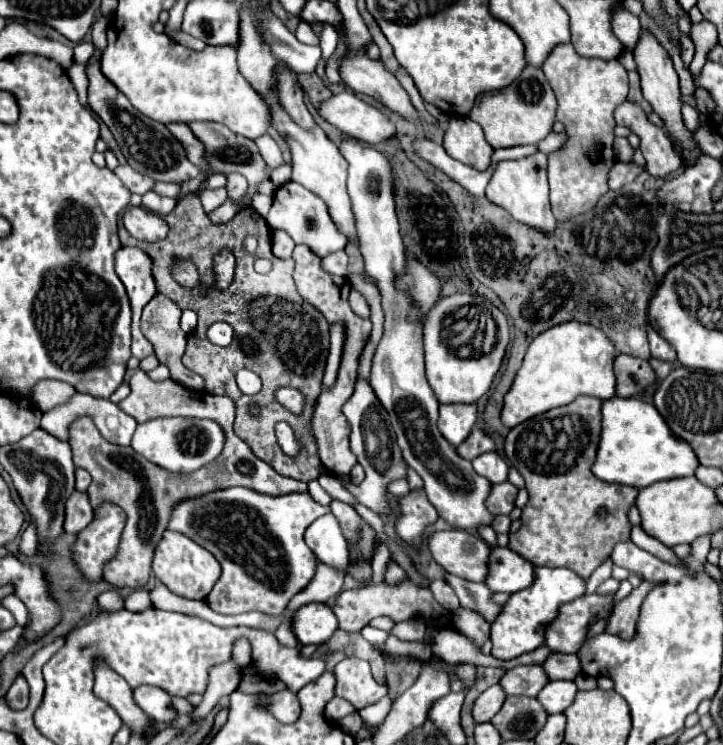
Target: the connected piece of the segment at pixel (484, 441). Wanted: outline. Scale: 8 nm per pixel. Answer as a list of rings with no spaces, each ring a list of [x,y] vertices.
[[[474,428],[472,434],[464,440],[464,444],[458,446],[458,454],[464,456],[466,460],[474,460],[476,456],[480,456],[484,452],[490,452],[494,448],[496,448],[494,440],[486,432],[482,432],[480,428]]]

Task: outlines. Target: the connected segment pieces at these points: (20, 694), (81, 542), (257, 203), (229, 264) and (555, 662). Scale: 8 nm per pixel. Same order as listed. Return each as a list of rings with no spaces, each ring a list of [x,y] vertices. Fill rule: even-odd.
[[[18,674],[14,678],[8,694],[6,694],[6,702],[8,702],[8,706],[12,710],[24,710],[28,706],[28,694],[30,694],[28,682],[26,682],[26,678],[22,674]]]
[[[102,504],[94,520],[78,534],[74,554],[88,580],[102,578],[102,566],[116,554],[124,520],[126,516],[116,504]]]
[[[260,194],[260,196],[256,196],[256,198],[254,198],[254,206],[252,206],[252,208],[254,208],[258,214],[266,216],[266,214],[268,214],[268,210],[270,210],[270,206],[272,206],[272,198],[270,198],[270,196]]]
[[[224,250],[220,252],[220,256],[214,258],[214,274],[216,274],[216,288],[228,288],[232,284],[232,276],[234,276],[234,256]]]
[[[552,654],[544,662],[544,670],[548,672],[550,680],[574,680],[580,672],[580,660],[576,654]]]

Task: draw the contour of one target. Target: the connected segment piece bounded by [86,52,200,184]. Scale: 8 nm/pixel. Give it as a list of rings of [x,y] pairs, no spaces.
[[[94,52],[94,56],[90,58],[90,62],[86,66],[86,74],[90,80],[88,106],[110,128],[110,132],[114,134],[114,140],[118,142],[124,158],[128,160],[128,164],[136,172],[140,172],[142,176],[148,176],[152,180],[174,182],[174,184],[180,184],[184,180],[198,176],[198,172],[200,172],[198,166],[194,166],[186,158],[184,146],[170,134],[170,130],[164,124],[160,124],[156,120],[148,120],[148,116],[142,116],[142,112],[132,108],[130,100],[114,84],[108,84],[108,80],[104,80],[100,76],[100,52]]]

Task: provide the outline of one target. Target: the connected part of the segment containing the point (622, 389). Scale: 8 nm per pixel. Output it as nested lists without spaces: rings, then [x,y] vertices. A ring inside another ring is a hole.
[[[628,354],[616,356],[614,370],[616,370],[616,378],[618,378],[616,396],[622,396],[622,398],[640,396],[648,388],[648,384],[652,386],[656,382],[656,372],[648,364],[648,360],[634,358]]]

